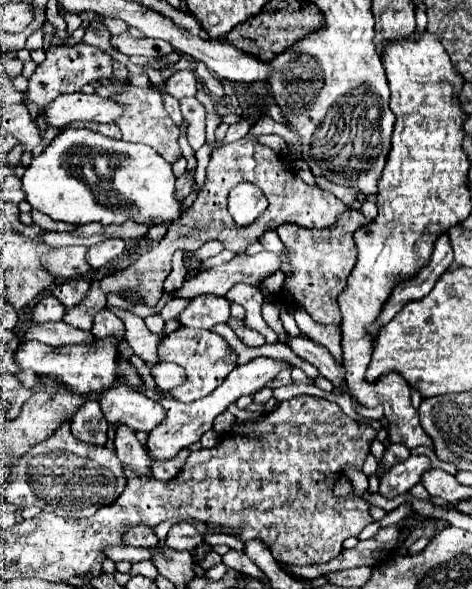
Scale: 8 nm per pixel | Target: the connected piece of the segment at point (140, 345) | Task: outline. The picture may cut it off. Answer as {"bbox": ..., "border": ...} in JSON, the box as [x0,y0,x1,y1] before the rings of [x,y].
{"bbox":[110,308,164,370],"border":[[[110,308],[112,312],[116,312],[124,324],[126,324],[126,342],[132,346],[132,350],[144,360],[144,364],[152,370],[154,366],[158,366],[158,354],[156,354],[156,348],[158,348],[158,342],[164,338],[164,332],[158,332],[158,334],[152,334],[146,326],[144,326],[144,320],[130,314],[130,312],[124,312],[124,310],[118,310],[118,308]]]}

